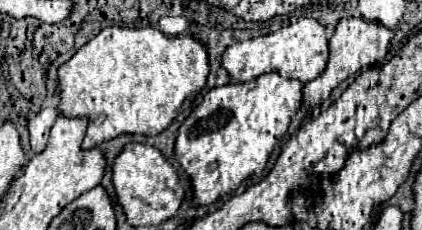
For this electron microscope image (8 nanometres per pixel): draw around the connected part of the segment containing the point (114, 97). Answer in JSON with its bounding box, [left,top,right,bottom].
[59,27,209,149]

